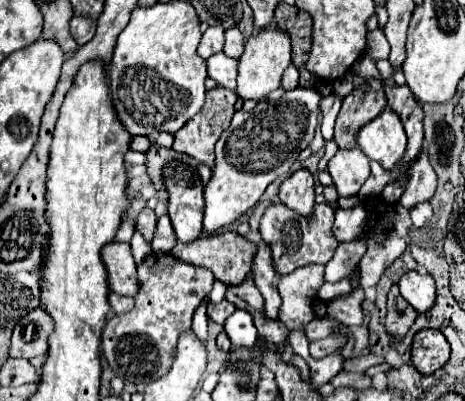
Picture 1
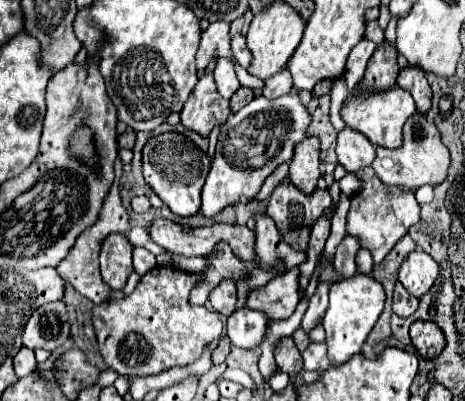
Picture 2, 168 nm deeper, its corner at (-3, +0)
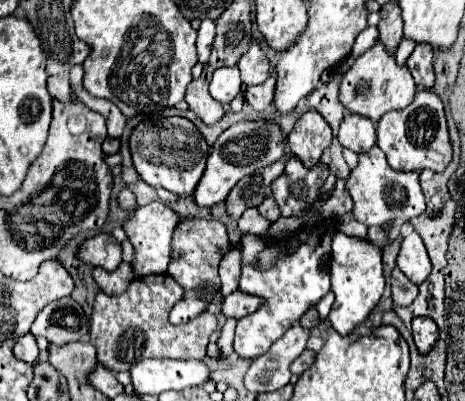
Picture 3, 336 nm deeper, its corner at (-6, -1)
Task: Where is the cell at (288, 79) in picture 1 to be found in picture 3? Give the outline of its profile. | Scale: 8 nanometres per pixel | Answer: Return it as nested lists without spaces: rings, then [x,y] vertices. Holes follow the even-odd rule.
[[[270,76],[264,84],[258,86],[246,86],[246,102],[256,110],[256,112],[264,112],[274,98],[274,76]]]

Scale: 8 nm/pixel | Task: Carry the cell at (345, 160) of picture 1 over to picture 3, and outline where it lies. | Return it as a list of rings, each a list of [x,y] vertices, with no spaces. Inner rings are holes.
[[[346,114],[340,122],[338,140],[356,154],[366,152],[366,148],[376,144],[376,124],[362,114]]]

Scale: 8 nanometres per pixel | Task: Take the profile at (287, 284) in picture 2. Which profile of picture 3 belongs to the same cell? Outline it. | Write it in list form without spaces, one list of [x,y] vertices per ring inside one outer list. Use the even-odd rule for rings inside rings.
[[[236,290],[236,292],[232,292],[232,294],[228,294],[224,298],[224,302],[222,302],[222,314],[226,318],[240,320],[246,314],[252,314],[258,308],[258,304],[262,304],[262,300],[258,300],[256,296],[246,296],[244,292]]]

